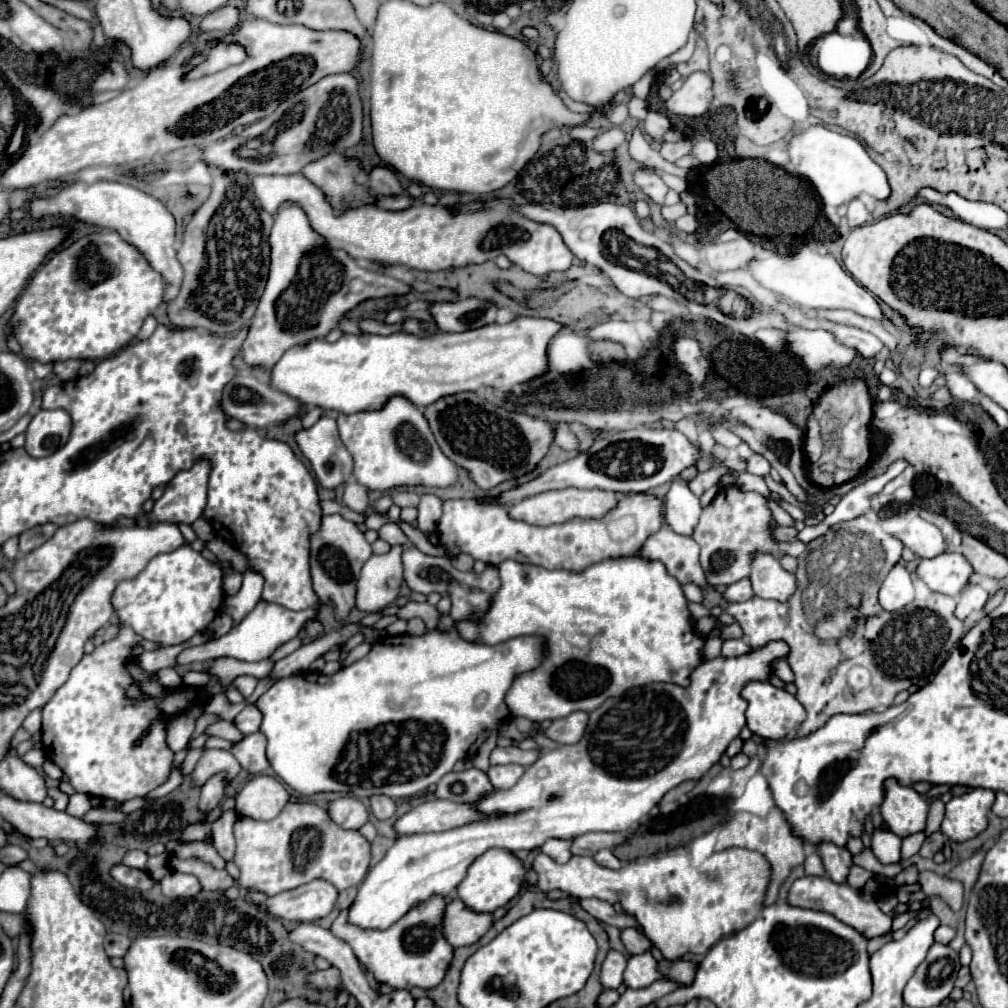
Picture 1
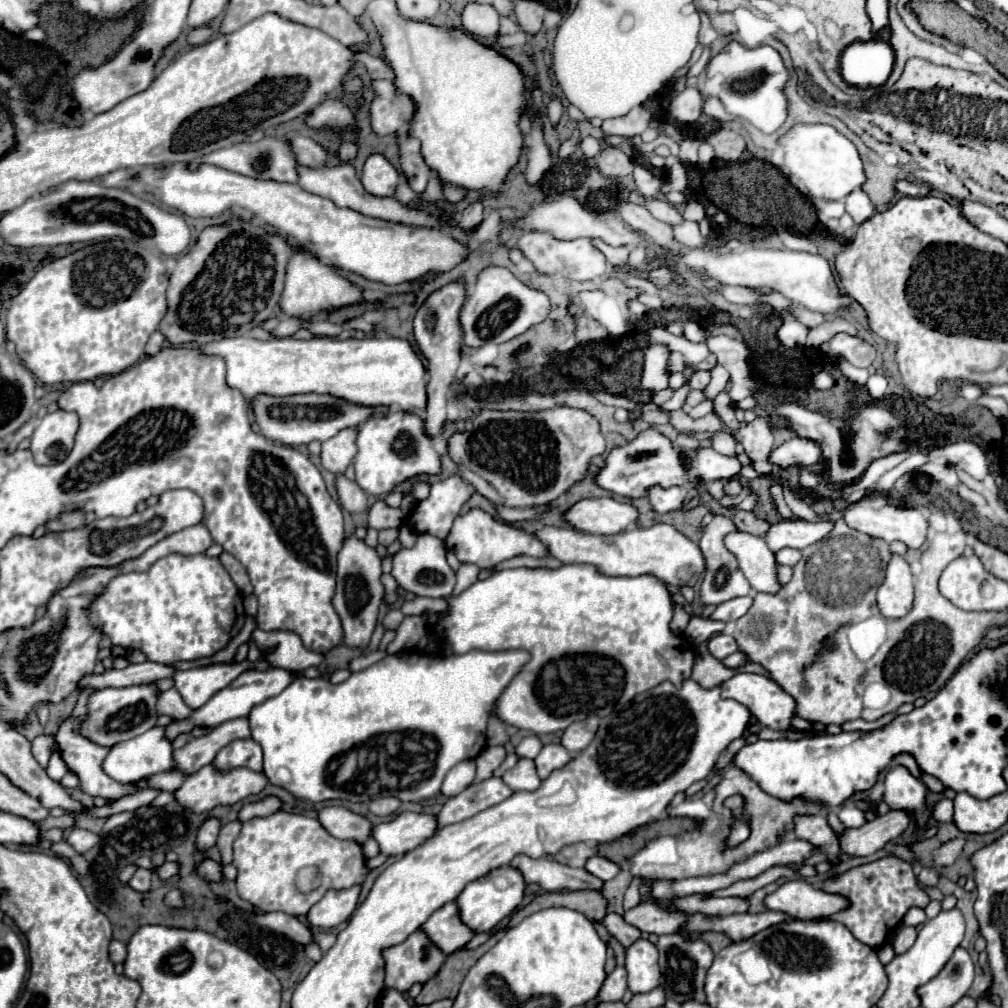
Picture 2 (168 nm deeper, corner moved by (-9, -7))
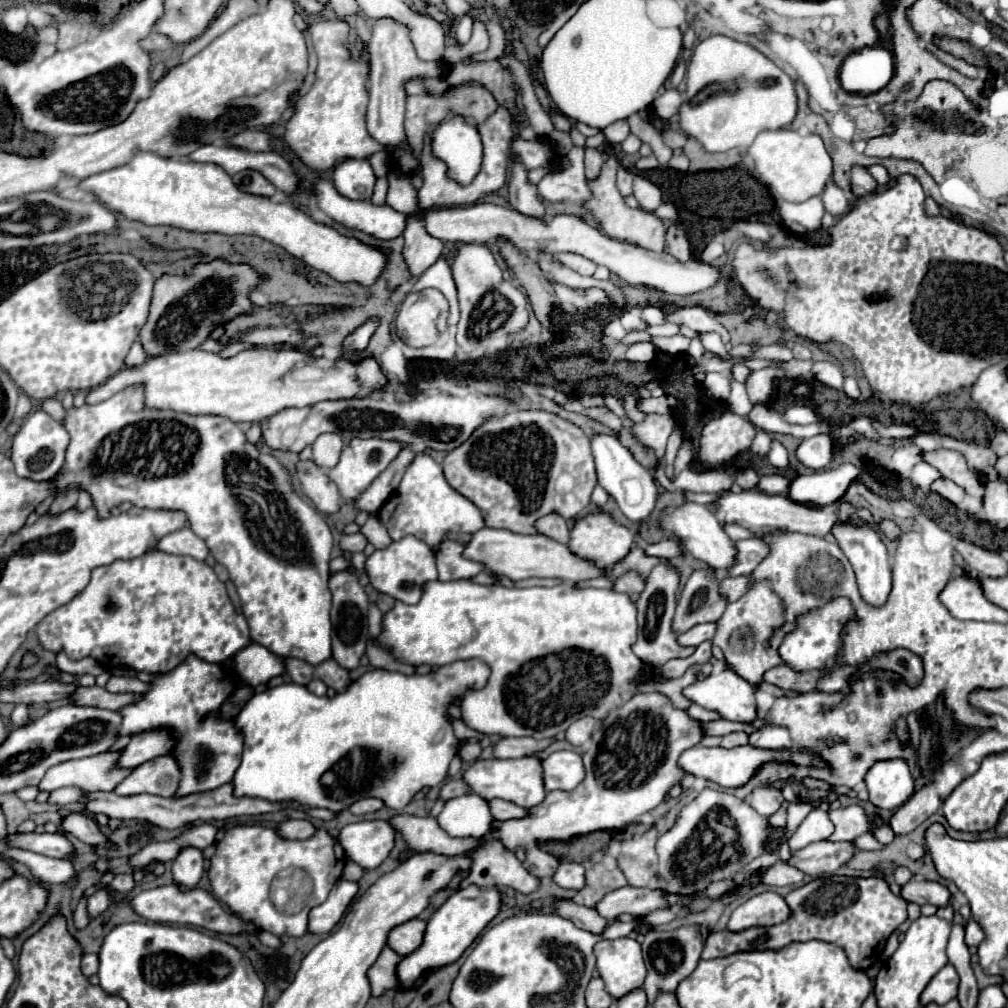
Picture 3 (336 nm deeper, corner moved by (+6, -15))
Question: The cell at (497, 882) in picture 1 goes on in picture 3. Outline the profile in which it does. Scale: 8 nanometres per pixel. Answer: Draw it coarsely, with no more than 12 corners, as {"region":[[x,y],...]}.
{"region":[[457,890],[427,922],[397,976],[419,986],[455,962],[499,914],[501,892]]}

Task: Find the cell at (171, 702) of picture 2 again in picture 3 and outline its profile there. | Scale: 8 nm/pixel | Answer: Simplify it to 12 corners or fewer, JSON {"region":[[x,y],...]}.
{"region":[[99,686],[77,688],[75,704],[107,710],[133,704],[139,694],[113,694]]}

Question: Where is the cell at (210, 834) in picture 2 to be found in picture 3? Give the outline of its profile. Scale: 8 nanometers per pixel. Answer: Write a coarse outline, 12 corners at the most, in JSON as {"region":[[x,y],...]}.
{"region":[[183,848],[173,860],[175,884],[193,888],[203,874],[203,854]]}

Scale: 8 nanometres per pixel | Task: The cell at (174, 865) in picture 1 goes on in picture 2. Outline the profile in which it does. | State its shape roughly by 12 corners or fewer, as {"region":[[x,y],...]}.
{"region":[[206,858],[198,876],[204,880],[220,880],[222,866]]}

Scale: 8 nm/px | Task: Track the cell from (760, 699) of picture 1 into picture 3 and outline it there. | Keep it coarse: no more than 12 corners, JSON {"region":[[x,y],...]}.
{"region":[[731,670],[683,694],[725,720],[757,720],[755,688]]}

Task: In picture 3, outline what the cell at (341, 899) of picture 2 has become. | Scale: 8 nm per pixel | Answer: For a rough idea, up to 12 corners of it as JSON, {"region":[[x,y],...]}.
{"region":[[341,878],[323,904],[311,908],[307,932],[331,932],[357,894]]}

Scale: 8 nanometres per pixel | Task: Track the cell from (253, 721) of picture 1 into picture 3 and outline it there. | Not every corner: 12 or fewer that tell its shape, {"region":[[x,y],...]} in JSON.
{"region":[[171,754],[137,766],[115,794],[173,796],[181,766]]}

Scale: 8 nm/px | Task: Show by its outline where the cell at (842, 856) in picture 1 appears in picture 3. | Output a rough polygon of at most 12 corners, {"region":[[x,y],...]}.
{"region":[[771,788],[753,792],[749,804],[771,816],[783,806],[783,794]]}

